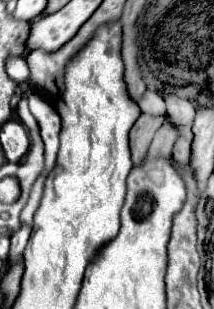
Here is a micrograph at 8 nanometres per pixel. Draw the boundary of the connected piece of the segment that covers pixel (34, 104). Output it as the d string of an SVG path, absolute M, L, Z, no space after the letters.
M29 97L29 109L39 123L41 137L43 137L43 143L45 143L45 169L43 169L43 173L47 175L53 169L55 157L57 157L57 151L59 151L61 117L59 117L57 109L51 103L47 103L43 97Z

